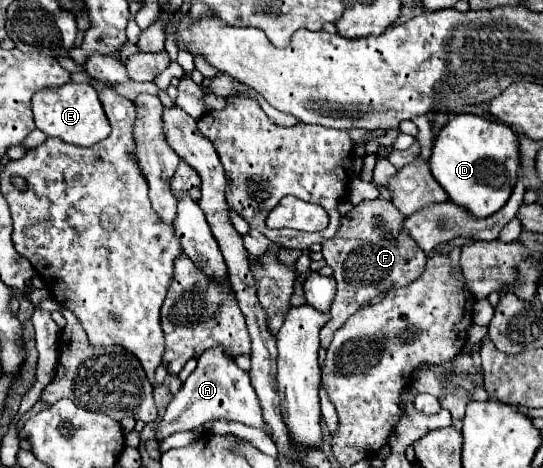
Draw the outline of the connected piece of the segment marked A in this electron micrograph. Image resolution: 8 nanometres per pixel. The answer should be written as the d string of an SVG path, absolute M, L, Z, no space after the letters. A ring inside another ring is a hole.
M219 347L207 349L199 357L197 369L187 377L181 391L169 403L161 423L157 427L157 437L165 439L175 431L195 429L195 427L199 427L199 425L203 425L207 421L213 421L213 419L239 421L243 425L257 427L257 429L265 431L271 437L271 429L267 427L267 423L265 423L265 419L261 415L259 399L255 395L253 385L249 383L249 375L245 371L241 371L231 357L223 355L223 349L219 349Z

